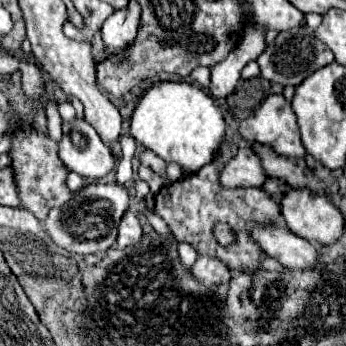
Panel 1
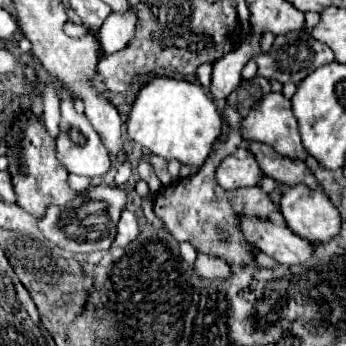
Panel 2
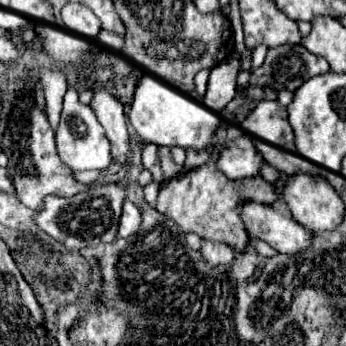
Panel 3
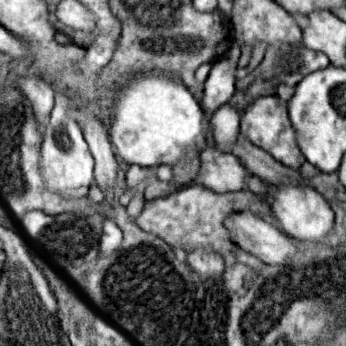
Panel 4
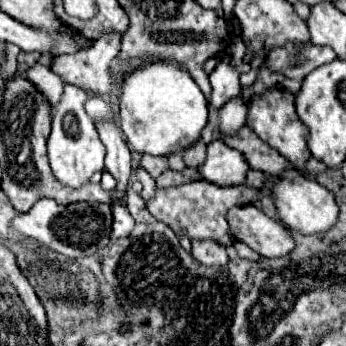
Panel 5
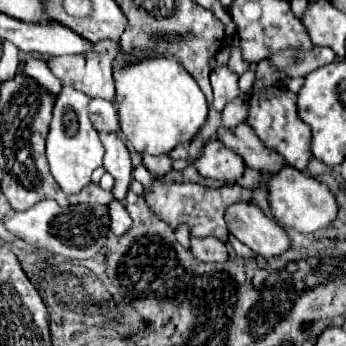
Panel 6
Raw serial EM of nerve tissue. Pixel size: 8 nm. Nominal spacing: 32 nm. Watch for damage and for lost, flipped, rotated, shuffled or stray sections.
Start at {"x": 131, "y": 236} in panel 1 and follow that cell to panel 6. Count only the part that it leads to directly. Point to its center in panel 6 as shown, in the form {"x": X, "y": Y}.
{"x": 121, "y": 222}

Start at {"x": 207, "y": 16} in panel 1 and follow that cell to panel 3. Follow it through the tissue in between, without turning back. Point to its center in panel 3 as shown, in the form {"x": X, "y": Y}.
{"x": 165, "y": 38}

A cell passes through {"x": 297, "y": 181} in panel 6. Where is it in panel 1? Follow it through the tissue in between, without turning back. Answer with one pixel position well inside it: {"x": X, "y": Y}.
{"x": 311, "y": 215}

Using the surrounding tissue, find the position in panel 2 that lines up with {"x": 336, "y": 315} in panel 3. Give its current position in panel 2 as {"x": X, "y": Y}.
{"x": 332, "y": 322}

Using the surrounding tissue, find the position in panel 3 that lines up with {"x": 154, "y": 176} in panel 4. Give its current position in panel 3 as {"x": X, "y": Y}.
{"x": 170, "y": 156}

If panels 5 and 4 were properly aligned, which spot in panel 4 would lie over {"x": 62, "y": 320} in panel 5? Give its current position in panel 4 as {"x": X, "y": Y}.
{"x": 74, "y": 308}

